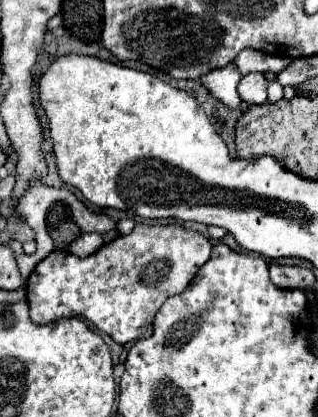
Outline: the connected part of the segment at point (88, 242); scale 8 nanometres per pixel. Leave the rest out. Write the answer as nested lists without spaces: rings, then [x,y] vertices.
[[[86,233],[70,243],[70,253],[76,257],[88,257],[98,251],[98,247],[102,247],[102,237],[98,233]]]

